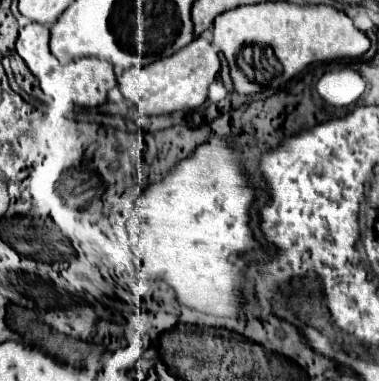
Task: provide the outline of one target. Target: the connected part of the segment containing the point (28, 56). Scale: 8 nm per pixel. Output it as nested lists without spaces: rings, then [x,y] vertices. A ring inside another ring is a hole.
[[[28,23],[24,29],[20,29],[20,35],[16,39],[18,55],[36,77],[46,75],[60,65],[58,59],[50,53],[48,39],[50,31],[40,23]]]

